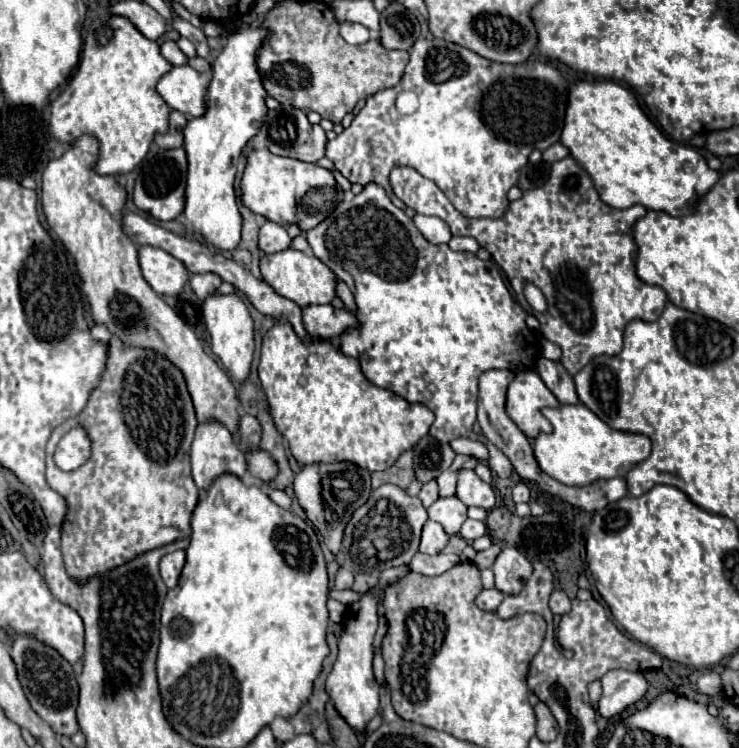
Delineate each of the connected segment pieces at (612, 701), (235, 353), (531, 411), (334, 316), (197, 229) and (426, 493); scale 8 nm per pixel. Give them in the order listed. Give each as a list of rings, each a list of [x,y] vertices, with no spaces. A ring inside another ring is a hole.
[[[609,670],[601,678],[603,696],[597,704],[597,712],[603,718],[611,718],[623,712],[627,706],[639,702],[647,692],[647,680],[641,672],[629,670]]]
[[[215,290],[213,294],[209,294],[203,300],[203,318],[205,318],[207,330],[211,334],[211,348],[213,348],[213,352],[219,356],[219,360],[227,368],[229,376],[235,382],[241,384],[249,376],[249,368],[251,368],[251,360],[253,360],[253,350],[255,350],[253,320],[251,320],[251,314],[247,310],[247,304],[237,294],[219,294]]]
[[[533,370],[517,374],[515,380],[509,384],[507,414],[525,432],[527,438],[537,438],[541,432],[549,434],[553,430],[541,410],[557,406],[559,400]]]
[[[331,304],[305,306],[303,324],[313,340],[337,340],[345,330],[357,328],[359,320],[347,310],[335,310]]]
[[[247,26],[229,36],[225,48],[213,62],[213,80],[209,84],[209,94],[207,94],[207,102],[209,102],[207,112],[201,118],[191,118],[187,128],[183,130],[185,152],[189,160],[187,202],[185,202],[185,212],[183,212],[183,216],[187,218],[187,234],[199,234],[201,240],[221,250],[235,250],[241,240],[243,216],[237,208],[237,196],[235,196],[235,174],[237,174],[235,154],[237,158],[241,156],[241,150],[259,132],[267,116],[267,106],[265,106],[267,92],[263,88],[261,74],[257,70],[257,52],[263,46],[263,40],[267,36],[269,36],[269,30],[263,26]]]
[[[429,480],[427,484],[423,484],[421,492],[419,492],[419,498],[423,502],[425,508],[429,508],[437,498],[439,498],[439,486],[437,486],[437,480]]]

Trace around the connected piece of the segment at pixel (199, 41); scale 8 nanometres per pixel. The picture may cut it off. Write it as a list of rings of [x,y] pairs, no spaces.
[[[179,16],[173,18],[173,28],[175,28],[183,38],[187,38],[187,40],[191,40],[191,42],[195,44],[195,48],[197,48],[197,56],[201,56],[201,58],[207,58],[207,56],[209,56],[207,36],[203,34],[201,28],[191,26],[187,20],[183,20],[183,18],[179,18]]]

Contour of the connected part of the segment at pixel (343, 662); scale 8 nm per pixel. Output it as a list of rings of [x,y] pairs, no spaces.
[[[365,592],[359,602],[349,606],[345,622],[343,622],[343,636],[339,638],[339,656],[337,662],[327,676],[327,694],[341,714],[341,718],[357,732],[365,732],[369,720],[379,714],[379,684],[375,682],[371,660],[373,660],[373,636],[377,632],[377,608],[381,596],[375,592]]]

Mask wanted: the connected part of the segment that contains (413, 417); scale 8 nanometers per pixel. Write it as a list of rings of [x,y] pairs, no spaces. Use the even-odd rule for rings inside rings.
[[[289,322],[273,324],[263,336],[259,378],[267,392],[275,426],[289,442],[289,450],[301,466],[321,462],[353,462],[361,468],[385,470],[395,464],[401,452],[413,448],[431,428],[435,416],[423,404],[411,404],[385,388],[371,384],[359,366],[359,360],[345,356],[333,342],[303,342]]]

